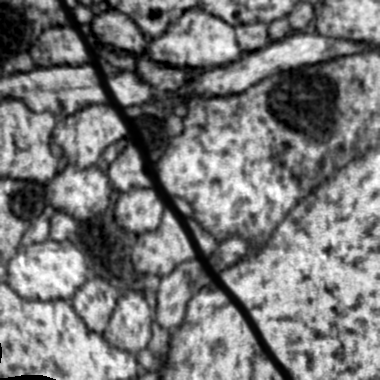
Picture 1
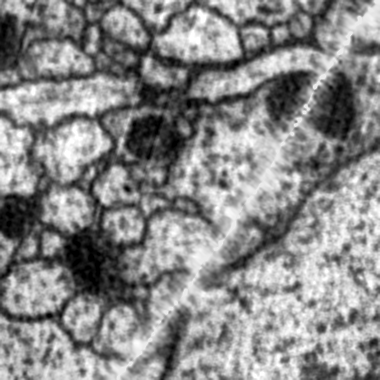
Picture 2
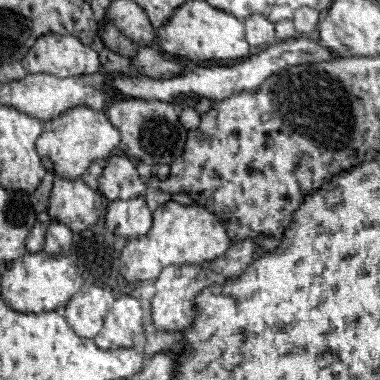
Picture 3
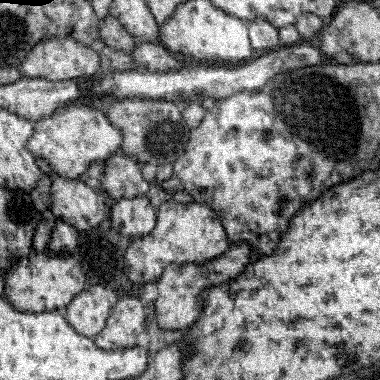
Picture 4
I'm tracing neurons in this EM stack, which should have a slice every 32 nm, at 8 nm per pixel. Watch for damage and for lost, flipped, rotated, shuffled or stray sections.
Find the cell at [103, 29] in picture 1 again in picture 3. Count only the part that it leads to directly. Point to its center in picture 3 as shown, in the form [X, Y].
[129, 18]

